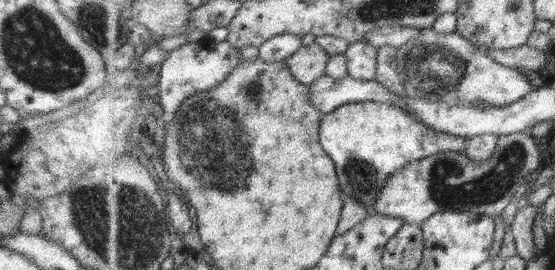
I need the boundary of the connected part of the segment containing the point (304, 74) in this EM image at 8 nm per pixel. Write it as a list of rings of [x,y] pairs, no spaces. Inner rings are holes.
[[[317,43],[302,45],[289,59],[285,59],[290,72],[296,80],[311,85],[318,77],[326,75],[326,69],[330,55]]]

